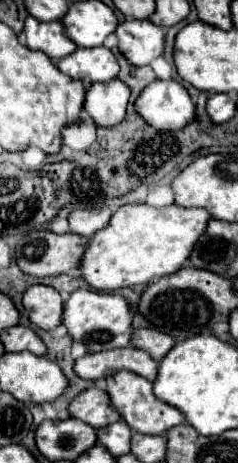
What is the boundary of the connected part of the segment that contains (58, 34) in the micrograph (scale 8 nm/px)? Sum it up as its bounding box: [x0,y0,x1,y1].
[25,17,77,61]

